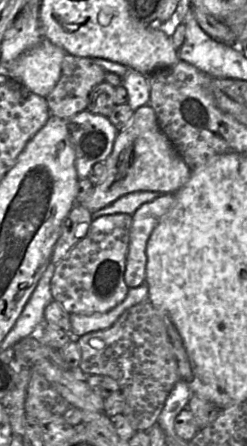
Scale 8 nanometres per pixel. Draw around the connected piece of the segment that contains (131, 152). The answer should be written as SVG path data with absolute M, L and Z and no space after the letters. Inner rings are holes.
M149 104L139 107L127 127L118 132L113 150L104 163L104 181L95 185L91 195L80 202L91 213L109 206L131 192L145 190L175 193L191 176L190 168L162 131L156 113Z

